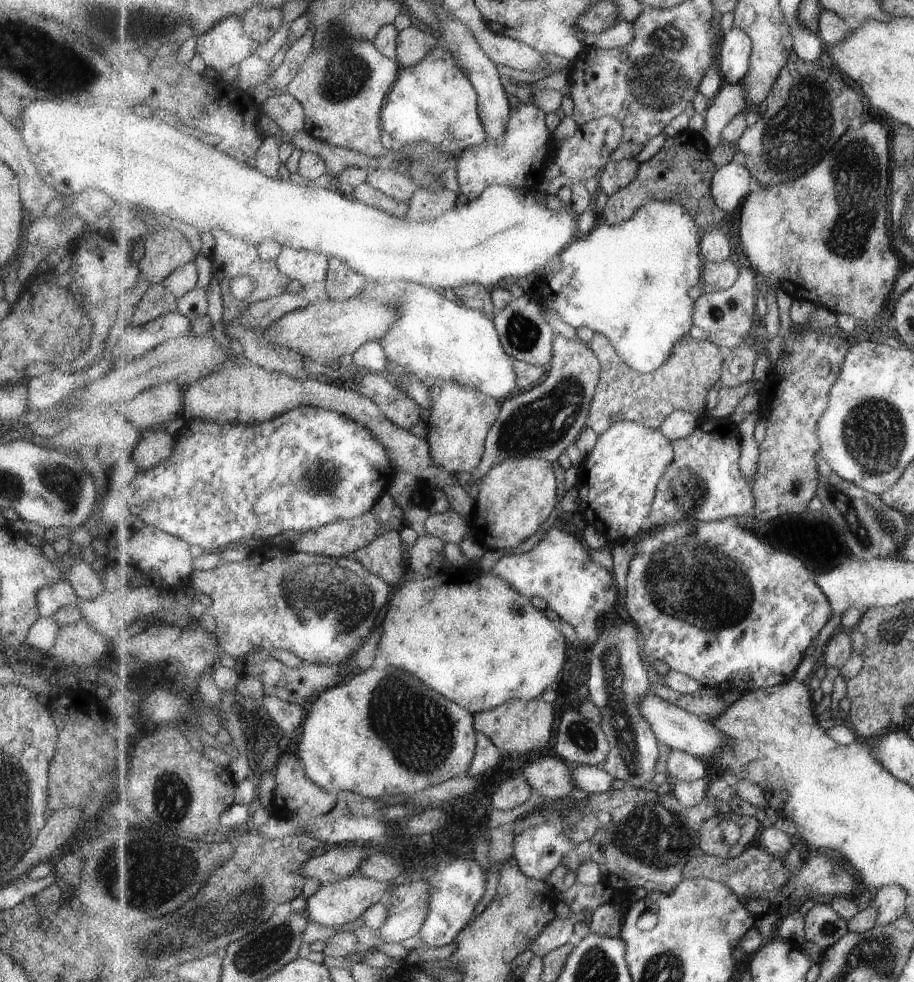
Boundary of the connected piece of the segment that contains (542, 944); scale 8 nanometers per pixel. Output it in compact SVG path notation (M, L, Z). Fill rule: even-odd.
M571 909L569 911L571 912L569 918L556 917L550 925L547 925L547 928L543 929L543 932L532 942L531 952L543 958L552 950L566 945L571 940L573 924L584 917L573 913Z

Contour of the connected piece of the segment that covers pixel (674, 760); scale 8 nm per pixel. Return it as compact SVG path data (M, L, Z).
M678 750L668 756L668 769L671 782L696 781L707 776L705 759Z

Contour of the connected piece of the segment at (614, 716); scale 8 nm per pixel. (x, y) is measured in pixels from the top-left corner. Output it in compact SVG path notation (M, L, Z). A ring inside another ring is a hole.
M624 612L620 615L622 617L612 620L612 624L606 627L600 639L590 647L592 658L590 659L589 678L586 683L590 691L589 700L601 709L602 729L610 740L610 754L607 755L607 760L602 765L603 768L617 780L622 780L625 786L640 787L655 778L661 754L660 742L640 711L642 700L651 694L650 686L653 681L653 673L643 657L639 629Z

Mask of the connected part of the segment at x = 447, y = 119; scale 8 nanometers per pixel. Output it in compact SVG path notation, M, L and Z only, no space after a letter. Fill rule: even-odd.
M436 47L419 64L401 69L399 78L387 95L382 108L384 130L398 142L397 147L427 141L434 144L440 151L459 154L471 145L480 145L488 139L478 109L478 92L471 79L454 61L453 54L445 48Z

